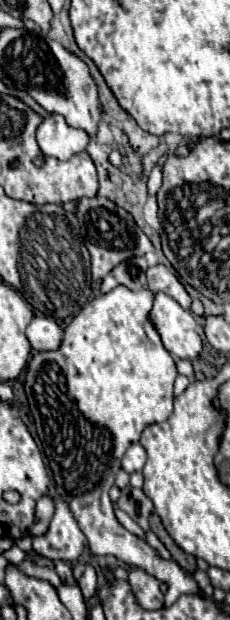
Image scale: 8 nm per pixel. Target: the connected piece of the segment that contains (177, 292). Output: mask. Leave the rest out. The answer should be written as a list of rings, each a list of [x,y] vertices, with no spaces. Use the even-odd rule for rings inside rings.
[[[157,264],[153,268],[147,270],[147,286],[153,292],[165,292],[167,296],[175,298],[185,310],[189,310],[189,294],[183,288],[183,284],[177,280],[177,276],[173,272],[169,272],[163,264]]]

